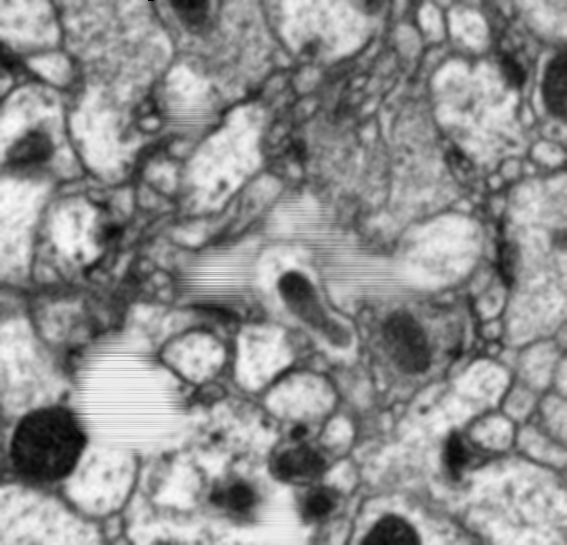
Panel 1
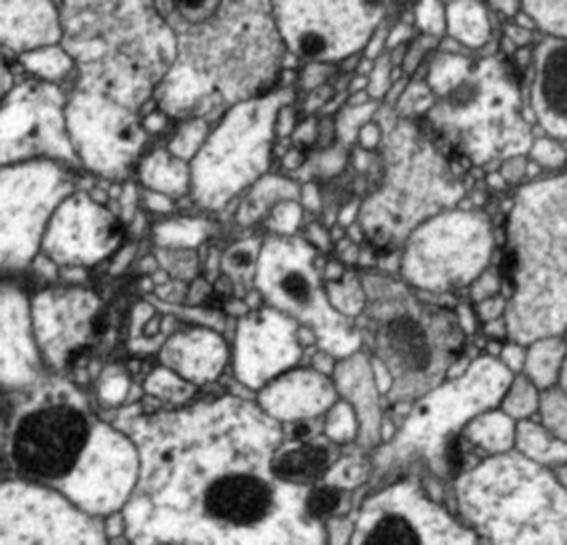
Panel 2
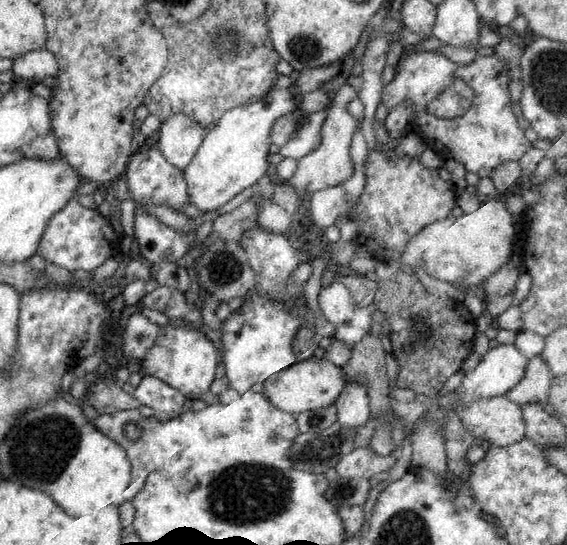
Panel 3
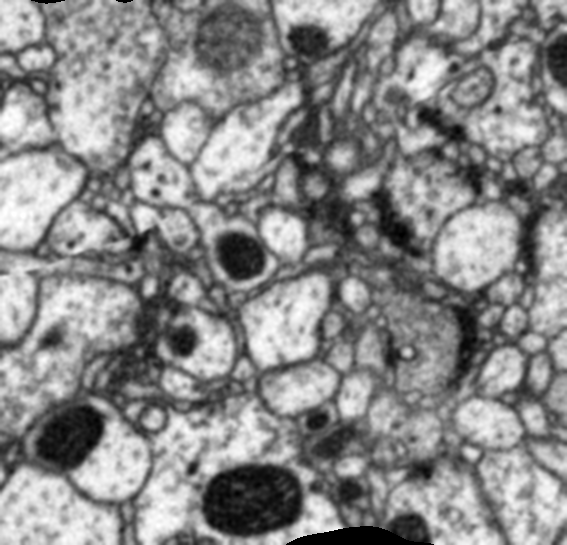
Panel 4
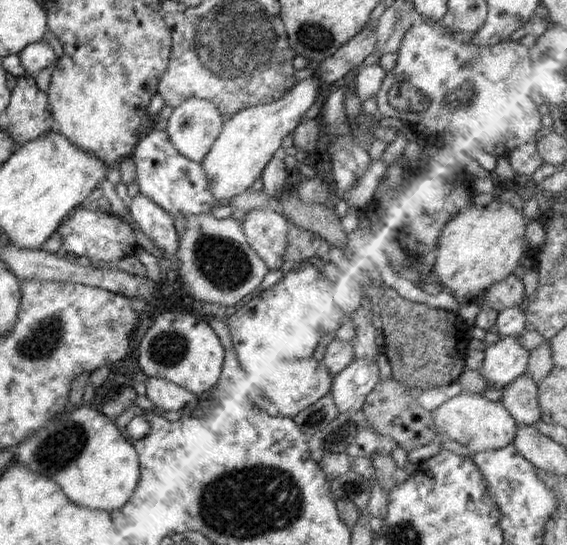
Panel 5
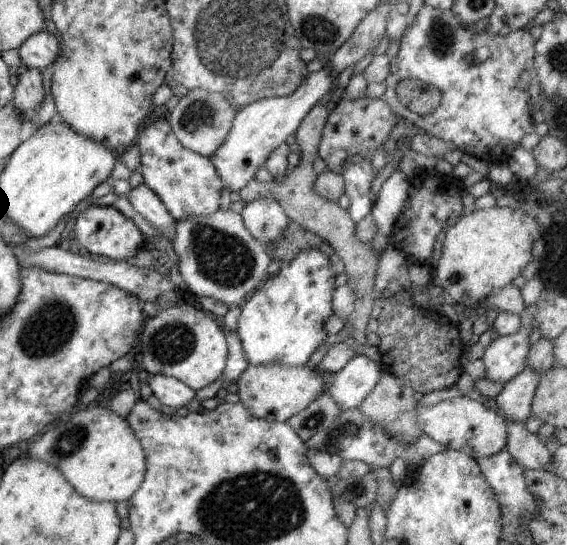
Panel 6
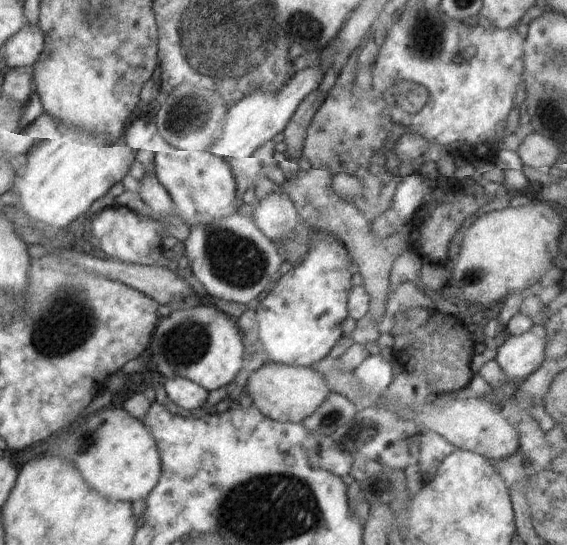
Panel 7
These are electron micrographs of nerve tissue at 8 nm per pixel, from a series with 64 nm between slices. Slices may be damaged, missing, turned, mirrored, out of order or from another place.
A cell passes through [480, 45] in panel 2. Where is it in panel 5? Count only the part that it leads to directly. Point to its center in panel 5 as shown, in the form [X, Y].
[467, 7]

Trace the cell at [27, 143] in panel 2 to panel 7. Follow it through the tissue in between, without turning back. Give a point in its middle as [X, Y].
[16, 85]

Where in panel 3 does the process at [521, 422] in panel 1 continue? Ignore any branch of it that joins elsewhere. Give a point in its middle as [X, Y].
[534, 388]

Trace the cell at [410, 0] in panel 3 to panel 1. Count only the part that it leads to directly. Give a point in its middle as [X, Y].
[431, 22]

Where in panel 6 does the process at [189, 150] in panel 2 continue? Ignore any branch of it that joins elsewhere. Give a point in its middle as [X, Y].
[201, 121]

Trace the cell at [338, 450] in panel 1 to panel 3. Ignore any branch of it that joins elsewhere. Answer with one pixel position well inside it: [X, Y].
[353, 406]

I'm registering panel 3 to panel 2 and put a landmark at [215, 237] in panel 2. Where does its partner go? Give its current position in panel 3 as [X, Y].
[204, 245]

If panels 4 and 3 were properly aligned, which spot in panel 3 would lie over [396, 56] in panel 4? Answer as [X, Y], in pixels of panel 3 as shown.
[394, 60]

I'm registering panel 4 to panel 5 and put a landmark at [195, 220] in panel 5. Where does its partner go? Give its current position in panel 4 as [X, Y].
[208, 212]

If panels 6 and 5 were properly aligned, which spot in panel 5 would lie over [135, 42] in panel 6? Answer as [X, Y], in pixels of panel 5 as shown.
[131, 46]

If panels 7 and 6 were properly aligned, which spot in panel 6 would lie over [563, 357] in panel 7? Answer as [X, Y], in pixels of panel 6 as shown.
[549, 356]

